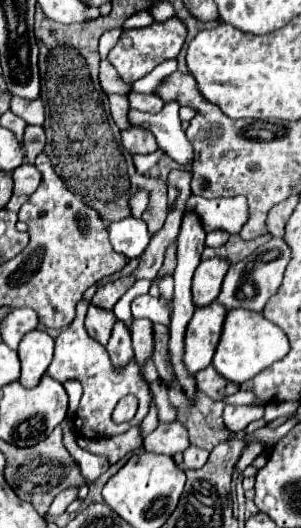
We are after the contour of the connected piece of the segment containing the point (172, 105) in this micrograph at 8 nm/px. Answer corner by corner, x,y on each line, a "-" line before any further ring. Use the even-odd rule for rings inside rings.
168,101
164,105
164,109
160,113
142,113
136,109
130,109
128,117
132,125
140,125
146,127
154,133
160,149
166,151
166,155
170,155
174,161
178,163
190,163
192,161
192,145
188,143
182,127
180,127
180,119
178,119
178,101

